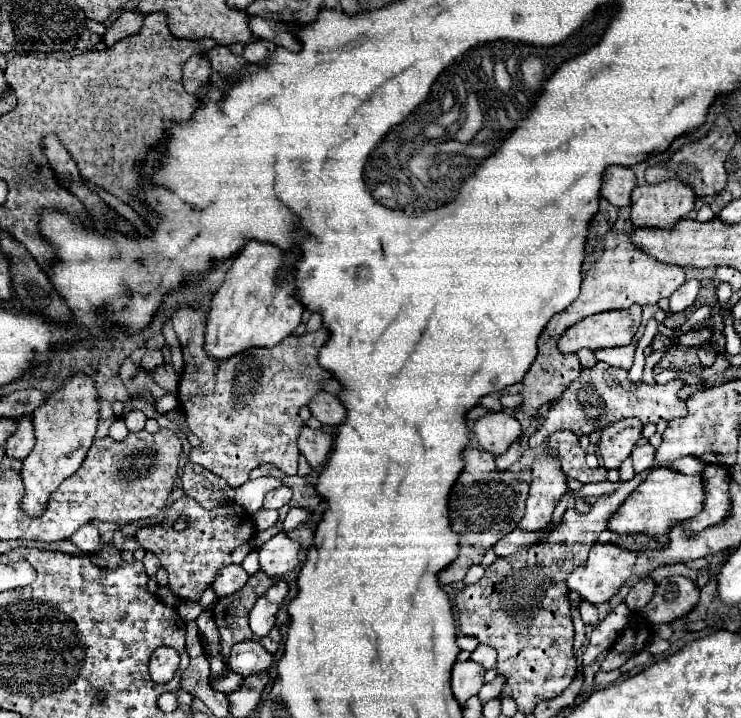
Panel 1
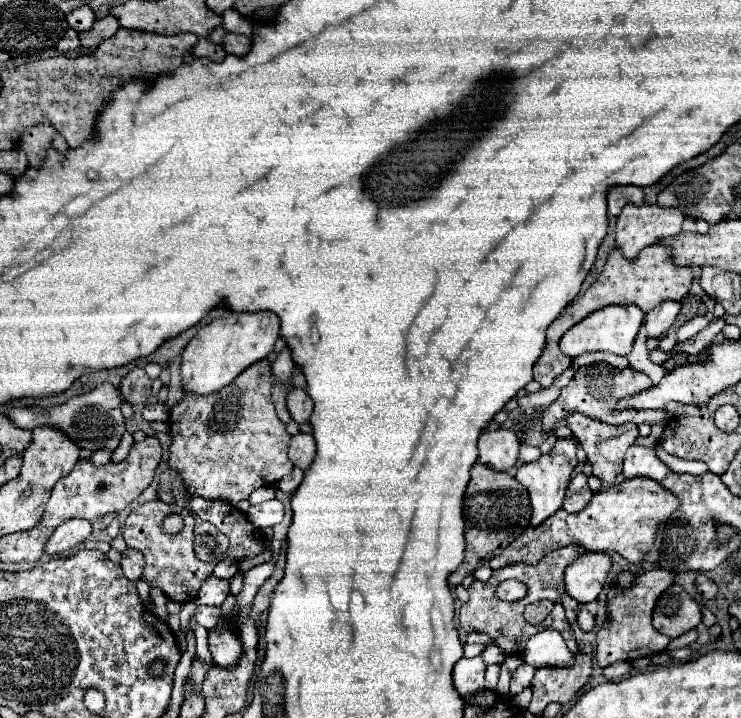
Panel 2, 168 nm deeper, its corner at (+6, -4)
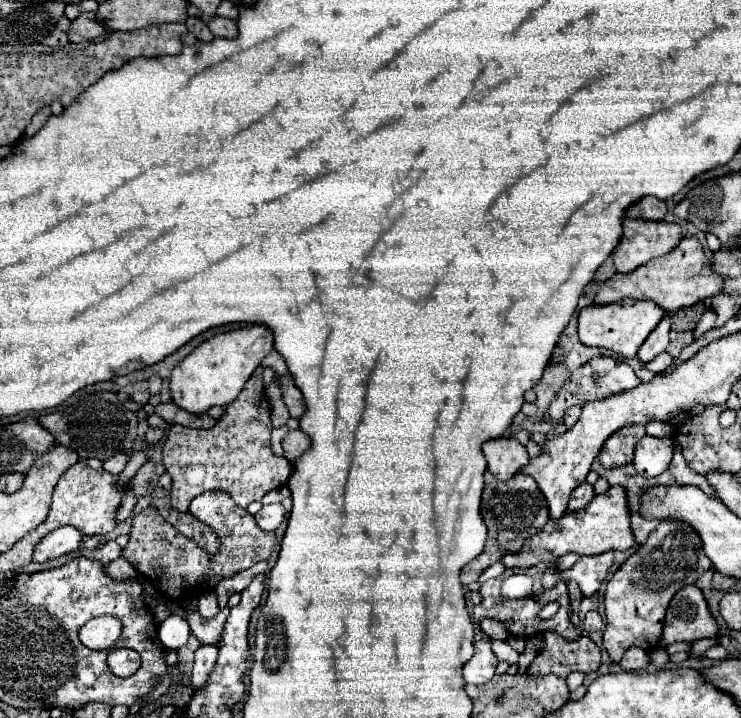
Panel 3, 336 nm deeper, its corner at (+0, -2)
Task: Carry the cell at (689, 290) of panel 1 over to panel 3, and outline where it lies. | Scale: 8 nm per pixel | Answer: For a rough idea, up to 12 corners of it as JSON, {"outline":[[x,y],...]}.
{"outline":[[665,314],[637,356],[651,362],[669,344],[671,314]]}

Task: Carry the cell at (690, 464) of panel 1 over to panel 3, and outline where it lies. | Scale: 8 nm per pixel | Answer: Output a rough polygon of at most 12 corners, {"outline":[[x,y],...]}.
{"outline":[[645,436],[635,446],[633,466],[645,478],[667,470],[671,438]]}

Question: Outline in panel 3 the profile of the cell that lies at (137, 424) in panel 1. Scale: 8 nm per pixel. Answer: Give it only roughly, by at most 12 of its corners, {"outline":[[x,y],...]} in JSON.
{"outline":[[129,452],[103,462],[103,470],[121,474],[129,462]]}

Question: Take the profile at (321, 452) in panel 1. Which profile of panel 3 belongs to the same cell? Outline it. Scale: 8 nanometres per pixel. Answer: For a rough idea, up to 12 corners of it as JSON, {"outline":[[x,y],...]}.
{"outline":[[303,430],[283,438],[283,452],[291,462],[311,448]]}

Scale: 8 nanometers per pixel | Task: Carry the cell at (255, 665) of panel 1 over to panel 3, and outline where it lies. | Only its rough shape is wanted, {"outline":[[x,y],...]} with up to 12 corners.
{"outline":[[225,606],[215,618],[205,620],[189,612],[191,634],[201,642],[221,642],[229,616]]}

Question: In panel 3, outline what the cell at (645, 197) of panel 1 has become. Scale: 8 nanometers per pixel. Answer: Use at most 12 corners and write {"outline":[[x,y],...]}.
{"outline":[[625,218],[615,268],[627,274],[673,250],[675,222]]}

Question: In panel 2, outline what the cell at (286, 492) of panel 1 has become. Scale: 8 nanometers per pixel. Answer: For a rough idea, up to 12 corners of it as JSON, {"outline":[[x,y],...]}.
{"outline":[[275,498],[251,506],[247,518],[257,528],[283,520],[283,504]]}

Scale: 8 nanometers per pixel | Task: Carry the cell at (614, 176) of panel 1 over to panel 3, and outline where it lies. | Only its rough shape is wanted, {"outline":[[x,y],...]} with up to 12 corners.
{"outline":[[643,196],[625,216],[663,220],[667,206],[655,196]]}

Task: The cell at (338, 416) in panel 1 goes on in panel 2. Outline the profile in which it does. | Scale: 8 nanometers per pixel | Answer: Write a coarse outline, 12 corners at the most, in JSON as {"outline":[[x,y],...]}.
{"outline":[[293,388],[287,410],[297,424],[305,424],[313,412],[313,400],[305,390]]}

